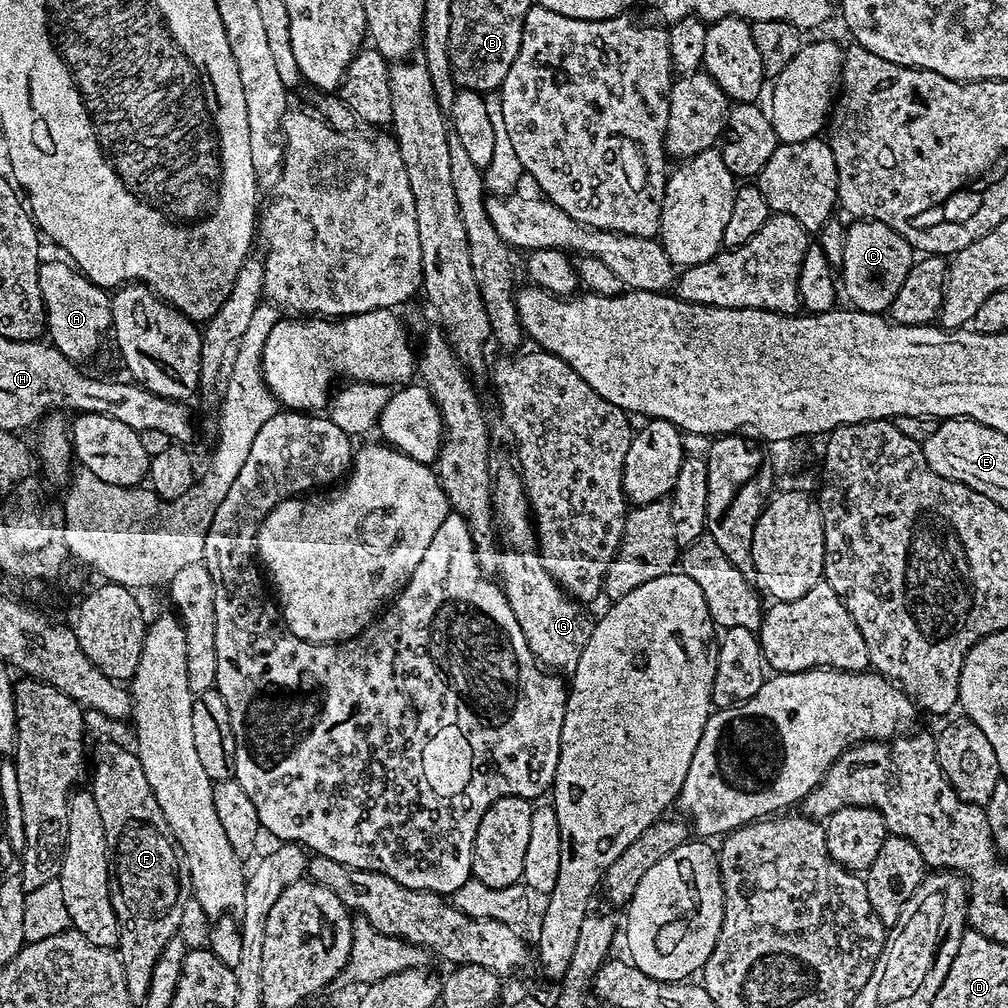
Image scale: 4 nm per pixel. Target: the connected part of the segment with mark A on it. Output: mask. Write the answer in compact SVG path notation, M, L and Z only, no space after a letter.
M63 259L41 261L39 289L42 290L45 325L49 341L72 363L85 363L98 350L102 338L111 329L111 295L98 287Z

